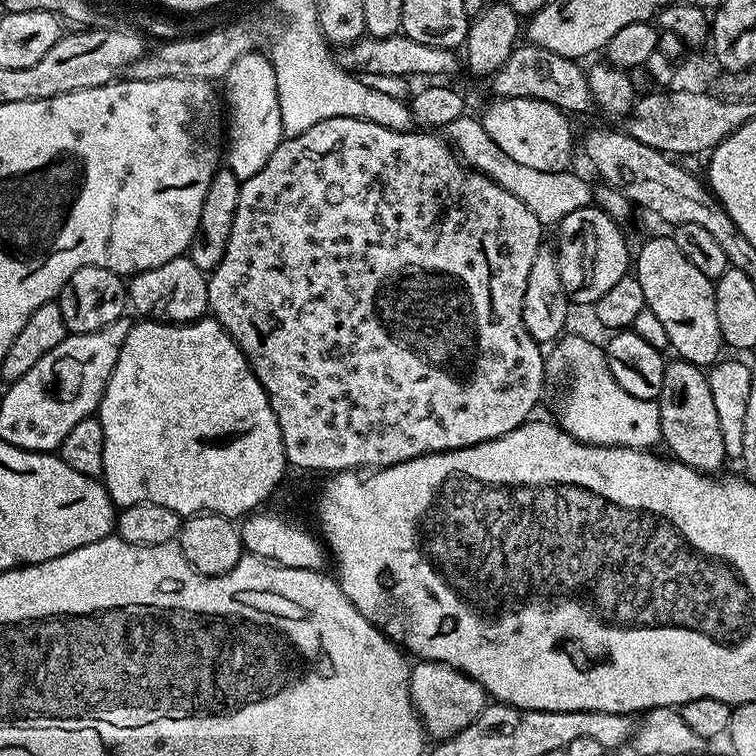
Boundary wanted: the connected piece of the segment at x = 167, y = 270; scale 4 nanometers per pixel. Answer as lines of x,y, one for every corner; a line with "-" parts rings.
187,255
174,258
170,262
162,262
162,266
154,266
154,270
135,273
127,281
126,291
128,304
137,312
137,317
147,318
152,322
163,322
166,324
193,324
196,320
205,319
209,311
208,306
208,276
194,262
188,259

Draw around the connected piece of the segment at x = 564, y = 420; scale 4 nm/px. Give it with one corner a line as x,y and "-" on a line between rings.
565,335
551,349
550,368
572,376
572,385
560,400
559,423
573,440
607,448
639,448
652,450
661,443
660,406
656,400
643,400
628,394
615,381
608,368
605,349
591,344
584,336

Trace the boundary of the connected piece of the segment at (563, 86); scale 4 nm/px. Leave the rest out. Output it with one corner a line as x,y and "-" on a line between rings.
520,42
490,82
495,95
500,98
538,98
558,106
565,114
584,112
590,108
588,77
585,69
576,64
579,63
573,57
554,54
554,50
546,50
531,42

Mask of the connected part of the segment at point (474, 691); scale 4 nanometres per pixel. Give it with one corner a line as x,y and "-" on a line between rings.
417,659
410,667
410,698
424,731
433,741
448,740
454,734
466,730
478,714
487,708
490,697
474,678
460,672
454,666

